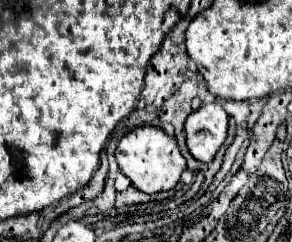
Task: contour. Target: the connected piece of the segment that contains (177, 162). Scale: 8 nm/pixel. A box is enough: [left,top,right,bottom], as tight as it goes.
[115,125,185,193]

